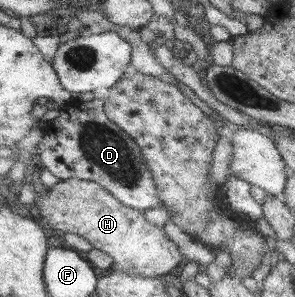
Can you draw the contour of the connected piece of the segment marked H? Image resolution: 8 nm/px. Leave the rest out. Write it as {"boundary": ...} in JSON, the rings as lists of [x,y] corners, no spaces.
{"boundary":[[[71,178],[60,180],[59,183],[50,187],[43,193],[36,193],[36,204],[40,208],[42,217],[52,229],[60,229],[65,233],[81,235],[99,249],[112,257],[110,270],[124,271],[125,273],[138,273],[145,277],[158,277],[167,275],[173,269],[182,266],[185,262],[183,255],[179,253],[177,245],[165,234],[163,227],[155,226],[143,216],[143,211],[123,205],[110,191],[94,181]]]}

